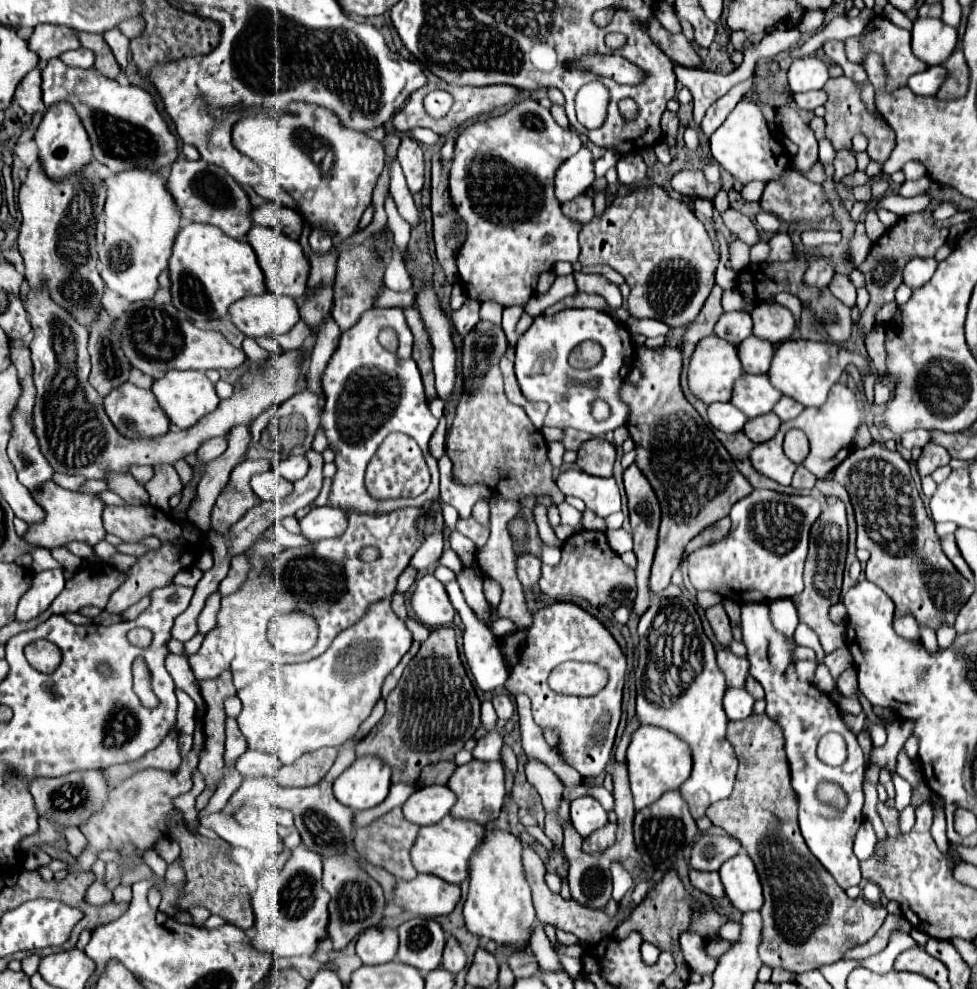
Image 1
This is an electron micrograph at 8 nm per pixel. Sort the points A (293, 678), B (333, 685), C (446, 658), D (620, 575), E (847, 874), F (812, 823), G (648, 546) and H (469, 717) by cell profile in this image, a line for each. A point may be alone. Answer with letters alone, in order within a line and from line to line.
A B
C H
D
E F
G

